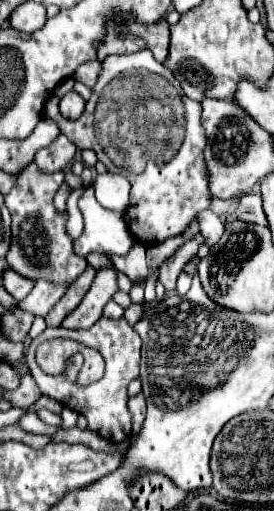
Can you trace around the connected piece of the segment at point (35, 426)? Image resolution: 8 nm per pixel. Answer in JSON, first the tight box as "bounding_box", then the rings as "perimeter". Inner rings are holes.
{"bounding_box":[18,411,58,436],"perimeter":[[[29,411],[21,417],[18,425],[26,432],[44,434],[52,436],[58,431],[58,427],[48,426],[44,424],[34,411]]]}

